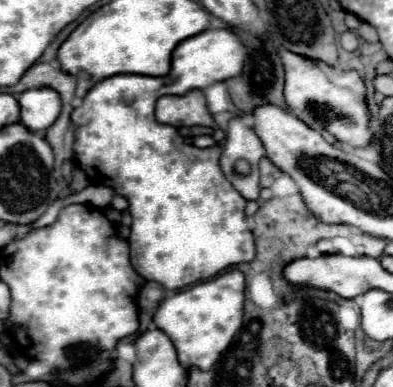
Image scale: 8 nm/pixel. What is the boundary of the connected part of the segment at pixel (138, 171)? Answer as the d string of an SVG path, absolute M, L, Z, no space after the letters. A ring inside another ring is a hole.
M209 28L197 36L183 40L173 52L171 72L163 78L137 76L137 74L117 74L97 82L83 104L73 110L71 120L75 124L75 160L83 170L89 170L105 186L113 186L119 194L129 200L129 212L133 216L133 226L121 226L119 234L131 242L131 250L137 256L137 272L145 280L159 282L167 290L179 290L183 286L207 280L227 266L251 262L255 258L253 234L245 222L243 196L235 192L231 182L223 176L219 168L221 148L195 148L185 144L179 132L171 126L159 124L155 120L155 102L165 94L185 94L189 90L203 90L215 82L235 78L243 72L247 50L241 38L231 32L231 28Z

